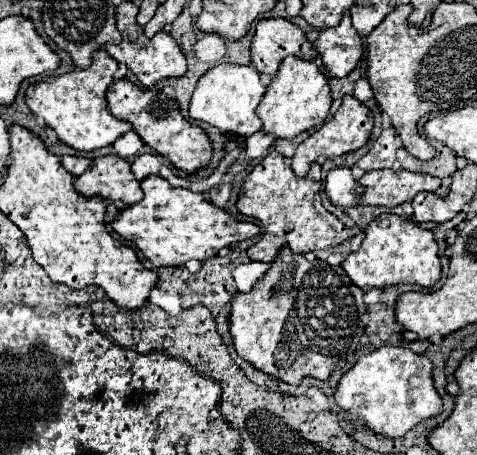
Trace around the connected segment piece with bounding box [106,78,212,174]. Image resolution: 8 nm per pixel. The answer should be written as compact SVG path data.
M122 78L116 80L106 94L108 100L108 108L110 112L120 118L126 120L134 126L134 132L144 140L144 144L148 144L156 154L168 158L168 162L182 170L184 174L194 174L200 168L206 168L212 160L212 142L208 138L208 134L188 122L178 108L178 102L170 100L168 96L164 96L160 90L148 90L148 88L140 88L136 84L132 84L130 80Z

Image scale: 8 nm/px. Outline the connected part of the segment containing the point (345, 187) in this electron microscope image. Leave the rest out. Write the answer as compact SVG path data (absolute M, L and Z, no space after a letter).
M334 168L326 176L326 196L334 206L348 208L348 206L358 206L360 196L356 196L358 182L352 176L350 168Z

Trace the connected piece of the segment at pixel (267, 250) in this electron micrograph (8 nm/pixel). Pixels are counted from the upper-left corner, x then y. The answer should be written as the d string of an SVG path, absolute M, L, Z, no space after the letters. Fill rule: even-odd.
M280 240L280 242L276 242L274 248L272 248L272 246L262 246L260 242L256 242L254 246L248 248L248 256L250 256L250 260L258 260L258 262L272 262L272 258L276 258L278 252L280 252L284 246L292 248L292 246L290 246L290 240Z

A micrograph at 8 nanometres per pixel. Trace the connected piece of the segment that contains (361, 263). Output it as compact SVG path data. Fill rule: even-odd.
M382 214L380 218L370 222L360 250L348 254L342 262L342 268L362 290L386 288L396 284L418 284L422 288L430 288L442 276L438 242L434 234L396 214Z

